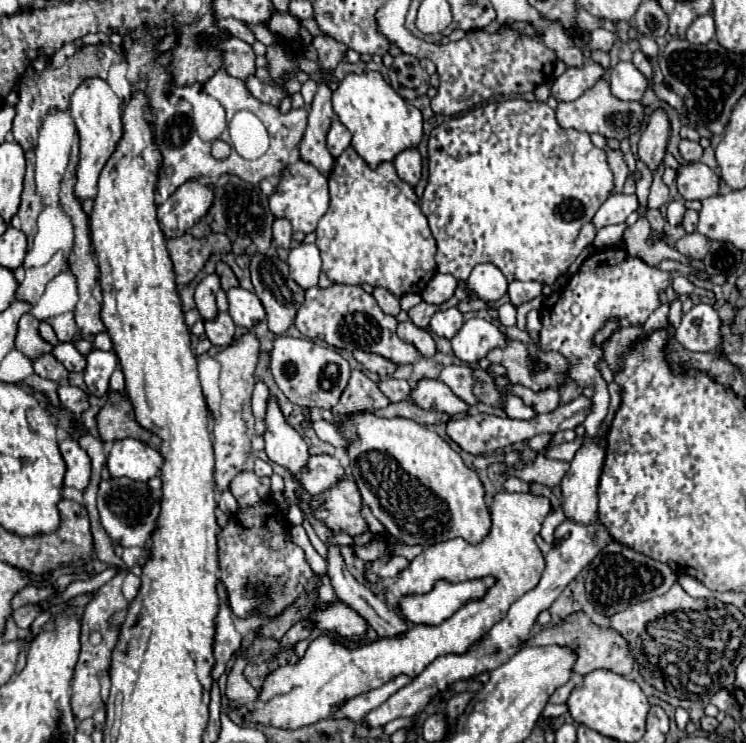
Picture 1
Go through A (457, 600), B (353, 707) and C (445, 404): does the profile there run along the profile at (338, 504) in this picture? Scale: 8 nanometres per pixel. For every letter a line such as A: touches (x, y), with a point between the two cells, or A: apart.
A: apart
B: apart
C: apart

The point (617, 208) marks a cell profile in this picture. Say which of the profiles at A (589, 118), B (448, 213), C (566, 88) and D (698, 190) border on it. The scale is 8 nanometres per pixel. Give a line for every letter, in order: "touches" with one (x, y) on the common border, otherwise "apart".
A: apart
B: touches (596, 212)
C: apart
D: apart

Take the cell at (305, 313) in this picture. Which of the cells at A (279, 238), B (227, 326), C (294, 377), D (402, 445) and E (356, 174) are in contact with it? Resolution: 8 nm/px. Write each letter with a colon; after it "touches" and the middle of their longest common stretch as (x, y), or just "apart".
A: apart
B: apart
C: touches (319, 341)
D: apart
E: touches (347, 283)

